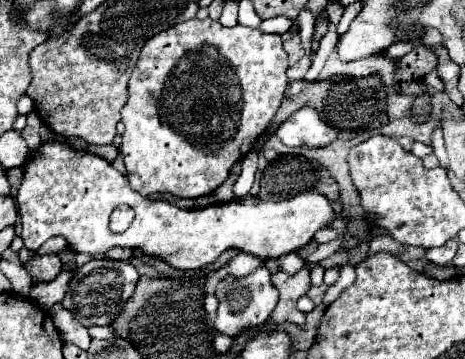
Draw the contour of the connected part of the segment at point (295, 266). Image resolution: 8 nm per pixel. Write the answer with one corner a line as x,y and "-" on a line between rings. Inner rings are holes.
287,254
285,258
279,258
279,266
281,266
283,272
293,274
293,272
297,272
299,268
303,268
303,260
295,260
295,254

